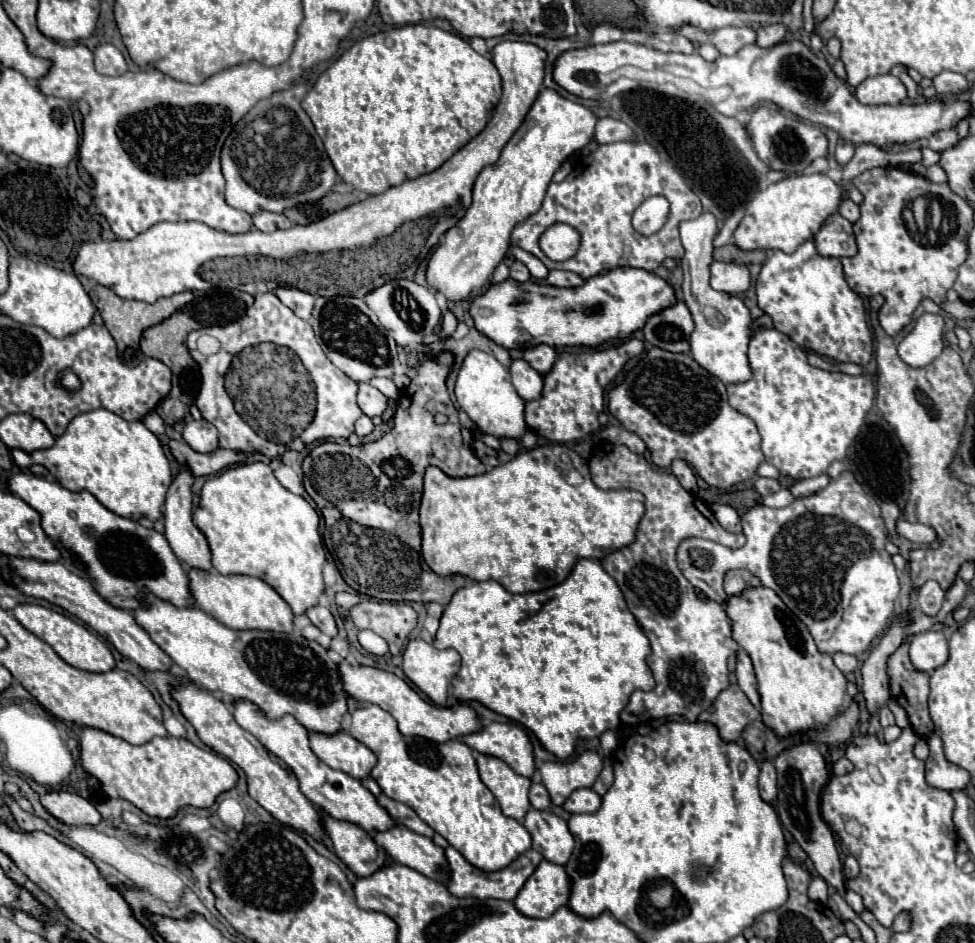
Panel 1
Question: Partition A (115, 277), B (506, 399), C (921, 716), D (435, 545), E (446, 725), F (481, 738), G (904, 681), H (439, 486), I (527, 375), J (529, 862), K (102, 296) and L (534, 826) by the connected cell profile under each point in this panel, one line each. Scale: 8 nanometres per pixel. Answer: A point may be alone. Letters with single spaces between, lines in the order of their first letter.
A
B
C G
D H
E
F
I
J
K
L

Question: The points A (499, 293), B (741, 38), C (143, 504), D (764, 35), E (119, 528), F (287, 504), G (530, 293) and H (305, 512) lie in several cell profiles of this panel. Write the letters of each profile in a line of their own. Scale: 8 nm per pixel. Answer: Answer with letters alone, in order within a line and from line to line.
A G
B
C
D
E
F H

